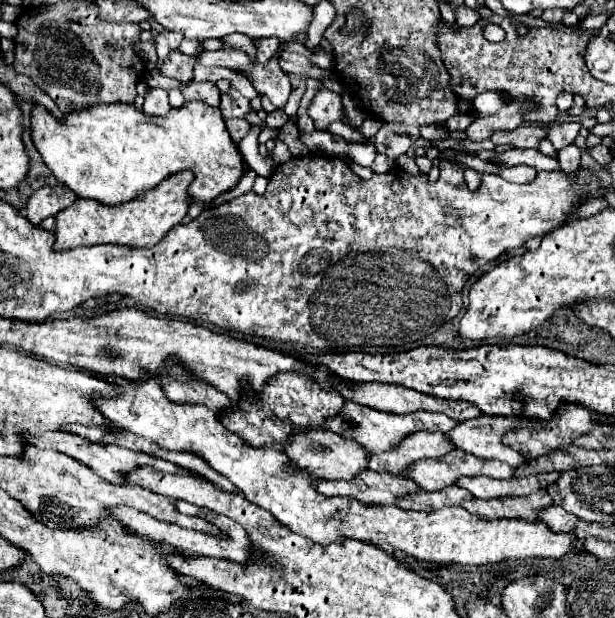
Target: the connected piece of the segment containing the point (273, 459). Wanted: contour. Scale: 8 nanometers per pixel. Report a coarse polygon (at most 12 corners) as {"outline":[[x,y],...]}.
{"outline":[[129,381],[97,407],[193,453],[293,533],[385,543],[429,563],[491,565],[583,549],[543,521],[405,511],[317,491],[213,411]]}

